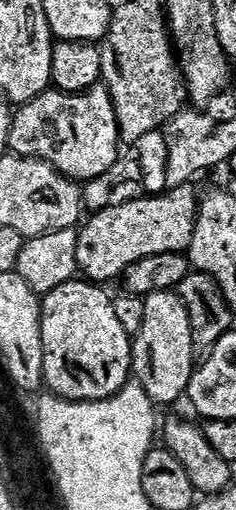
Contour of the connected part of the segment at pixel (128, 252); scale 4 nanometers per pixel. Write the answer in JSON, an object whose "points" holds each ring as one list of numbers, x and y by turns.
{"points":[[188,184,155,194,152,198,144,196,120,207,92,213,79,230,79,274,92,283,107,284,110,278,118,279,133,264,137,264,137,260,145,260,145,256,157,256,161,252,187,252,193,240,195,217,199,210,193,187]]}

